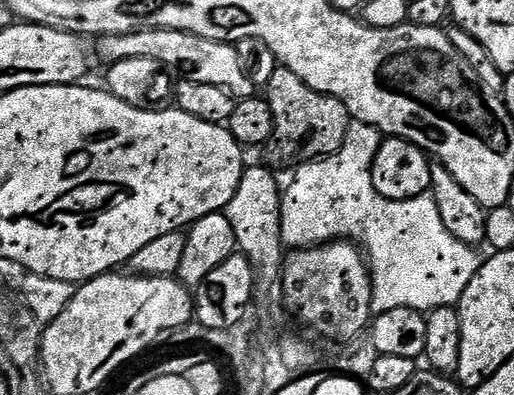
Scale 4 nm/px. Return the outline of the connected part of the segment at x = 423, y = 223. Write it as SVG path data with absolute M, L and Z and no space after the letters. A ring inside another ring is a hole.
M352 120L348 124L346 140L342 144L342 148L338 148L338 152L328 155L327 158L317 158L295 167L296 175L293 176L292 183L288 187L286 185L283 187L280 200L281 240L283 245L289 251L293 251L307 250L309 246L322 246L325 242L334 242L337 240L351 240L356 244L362 243L362 250L366 255L368 269L372 275L373 315L390 312L394 308L410 308L411 310L427 312L429 310L437 310L443 306L455 307L460 301L462 292L466 292L466 284L470 284L470 280L474 280L474 276L480 271L481 255L476 255L477 251L473 247L462 244L462 240L454 240L454 236L450 236L450 232L446 232L446 224L442 224L442 216L438 216L438 204L432 198L431 193L426 193L410 200L395 202L389 198L384 198L376 191L374 180L372 179L372 165L374 164L374 156L378 152L381 141L382 135L379 130L374 129L370 124L366 124L365 122Z

